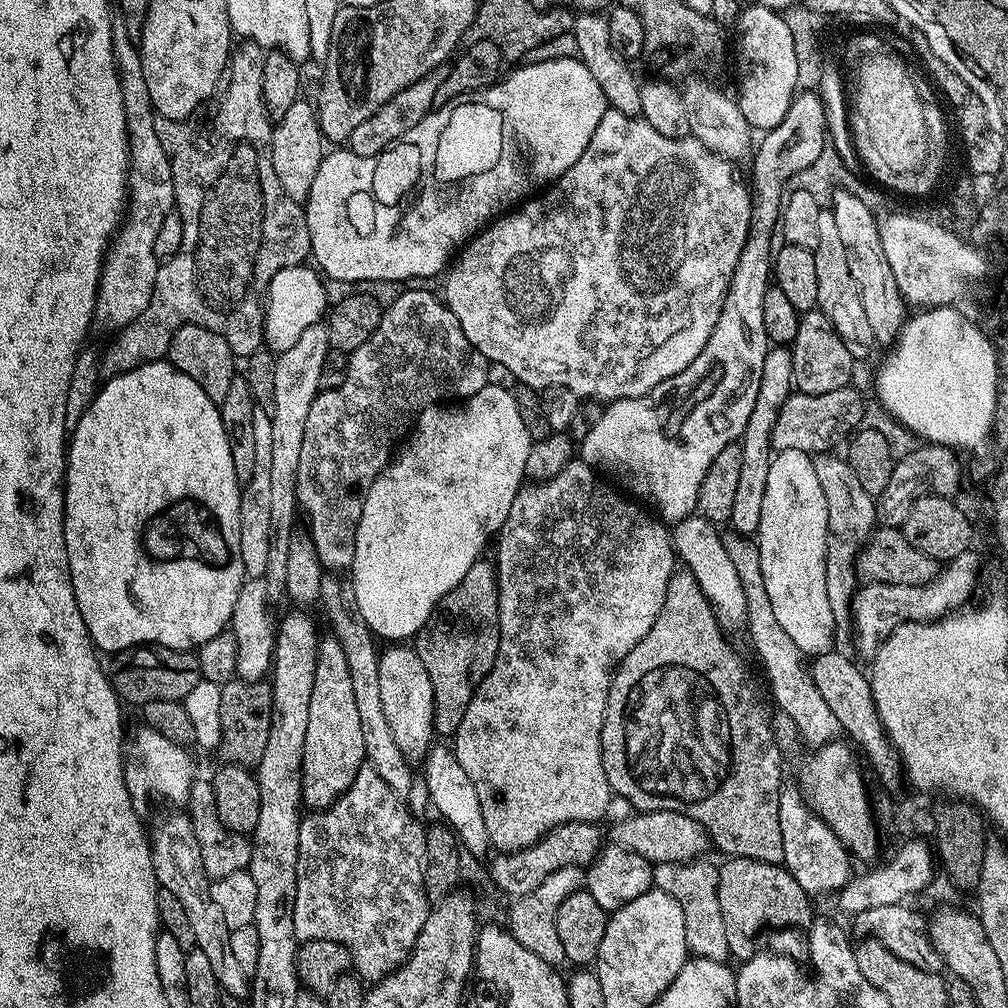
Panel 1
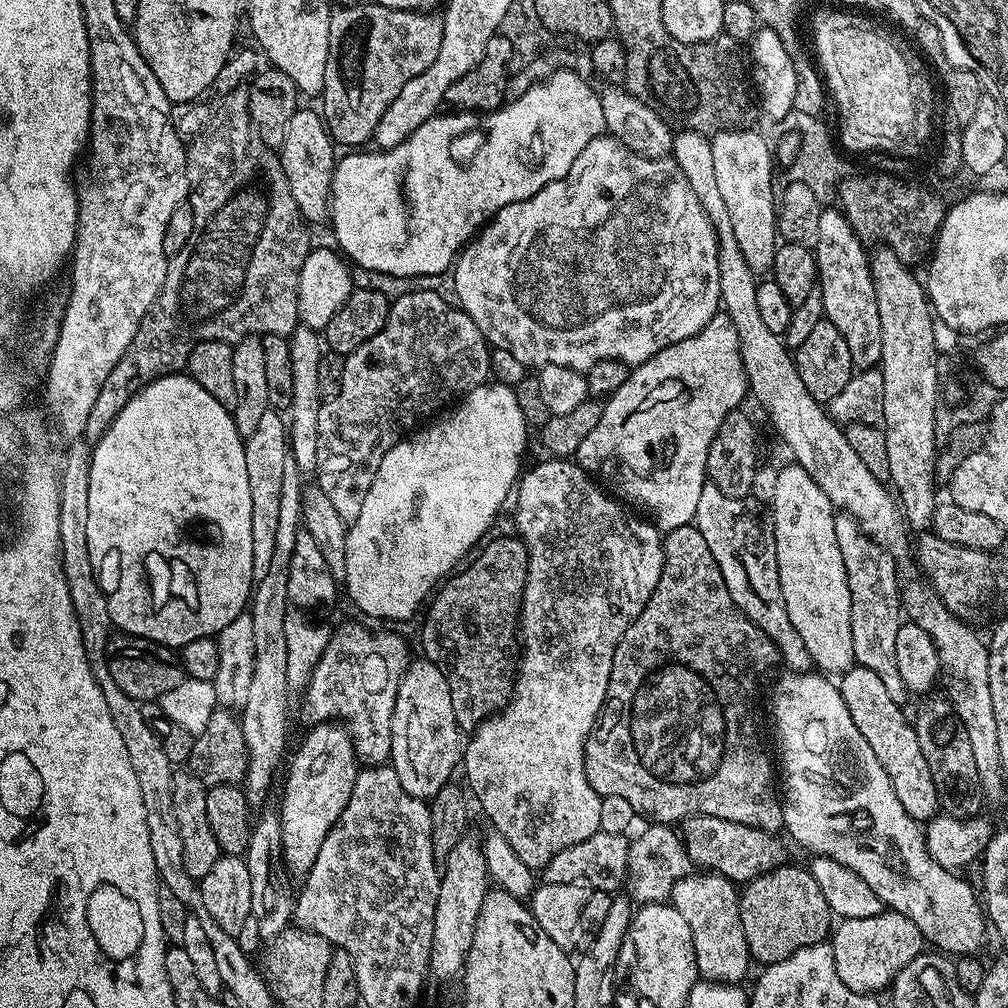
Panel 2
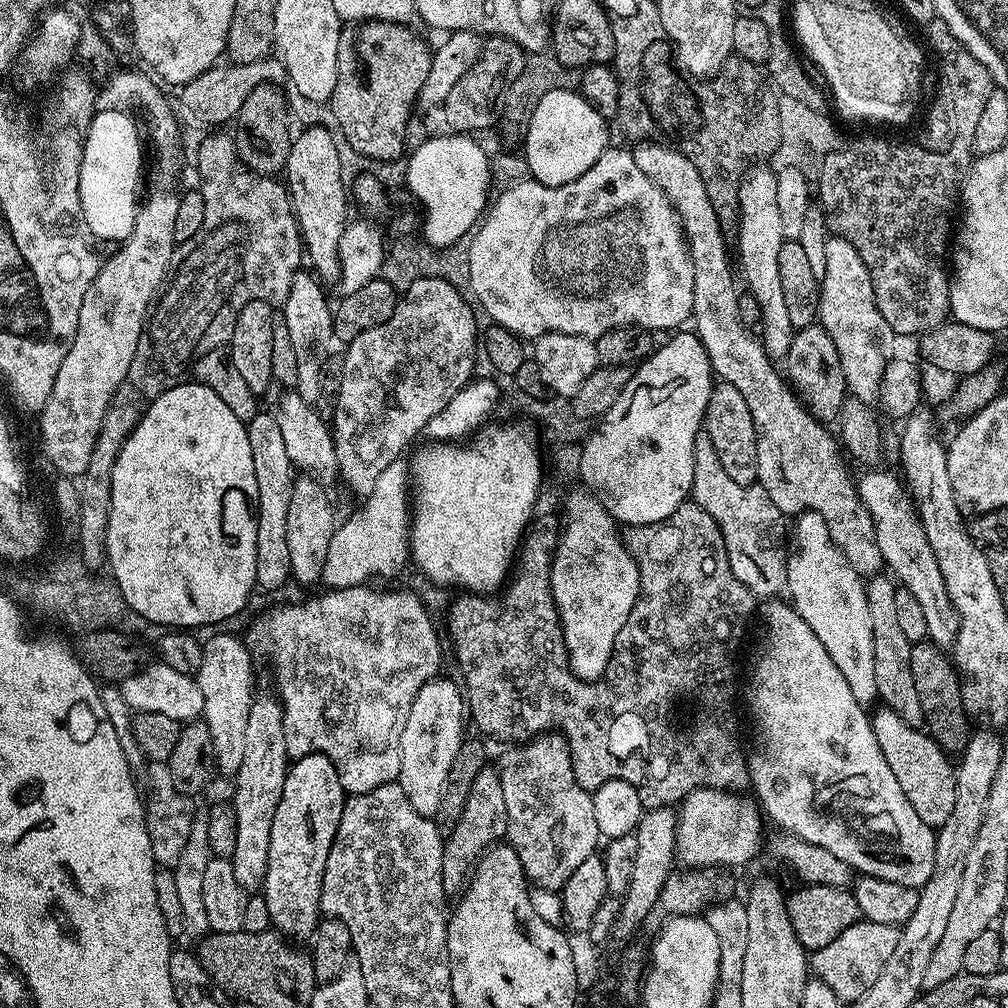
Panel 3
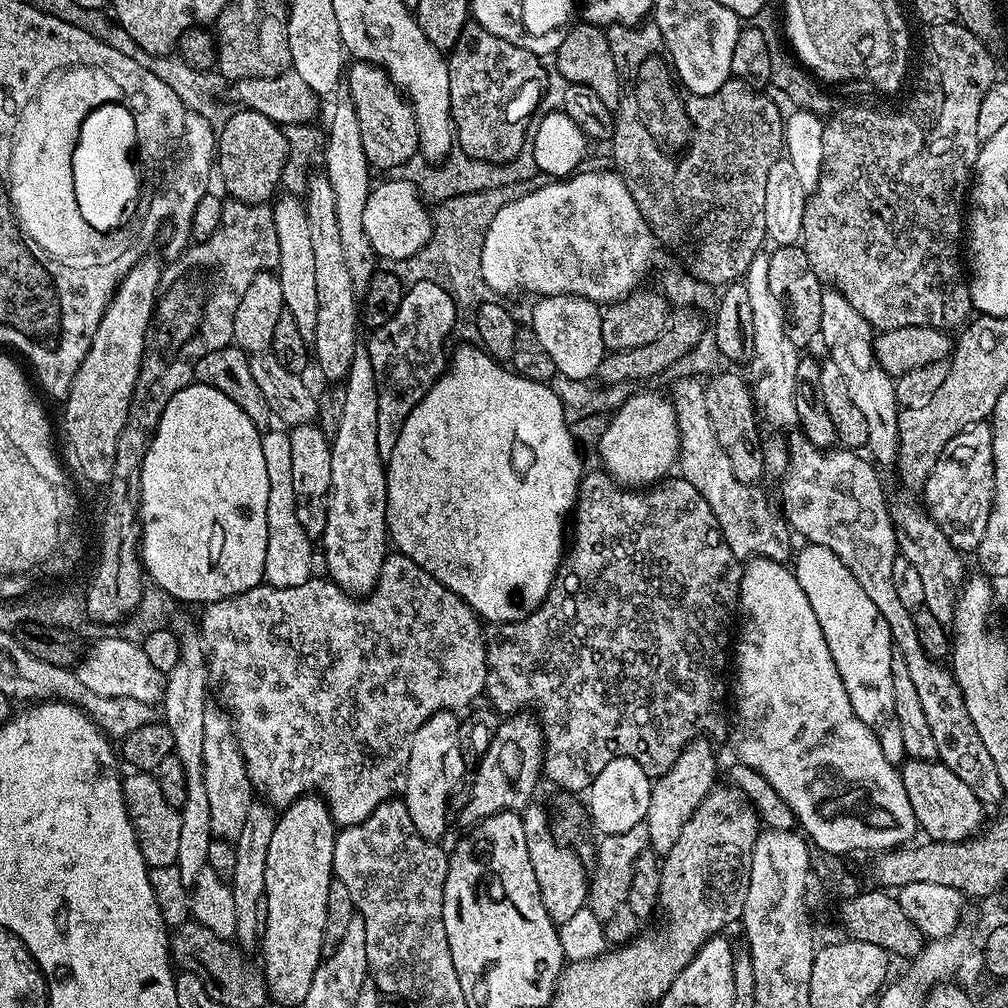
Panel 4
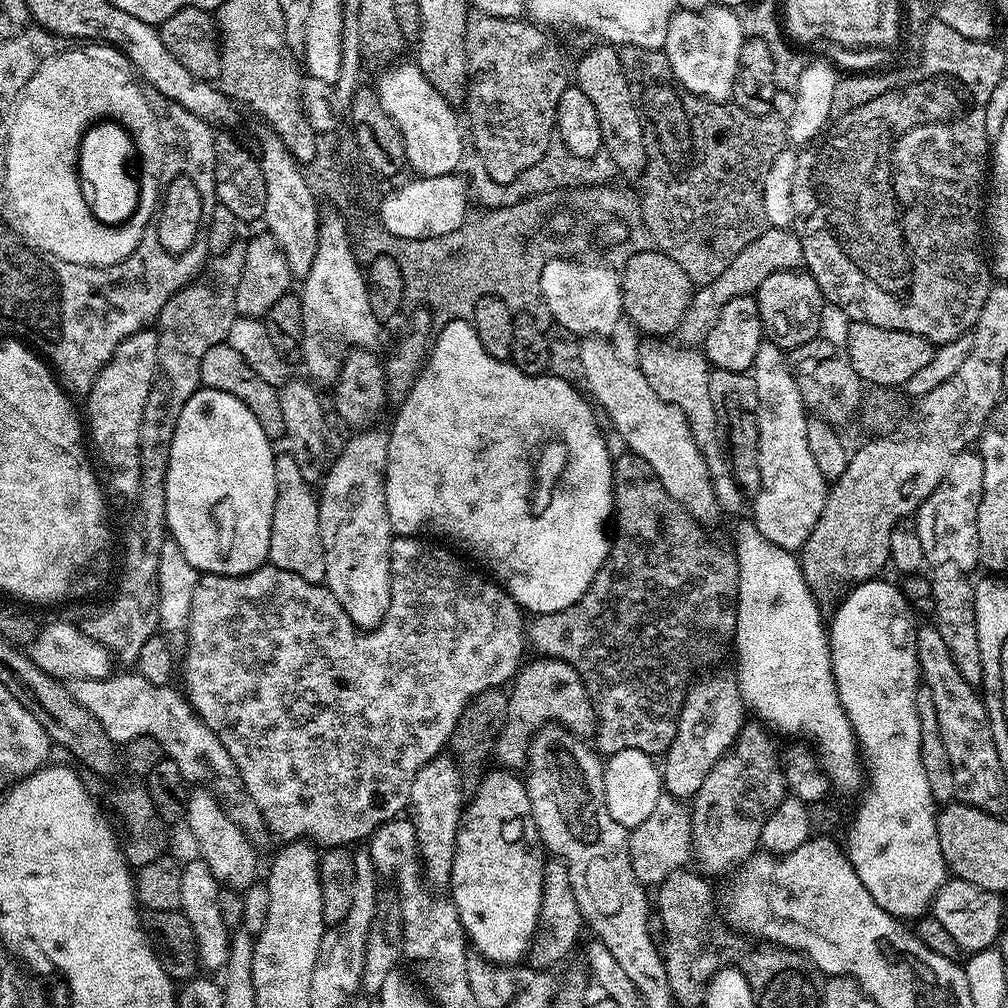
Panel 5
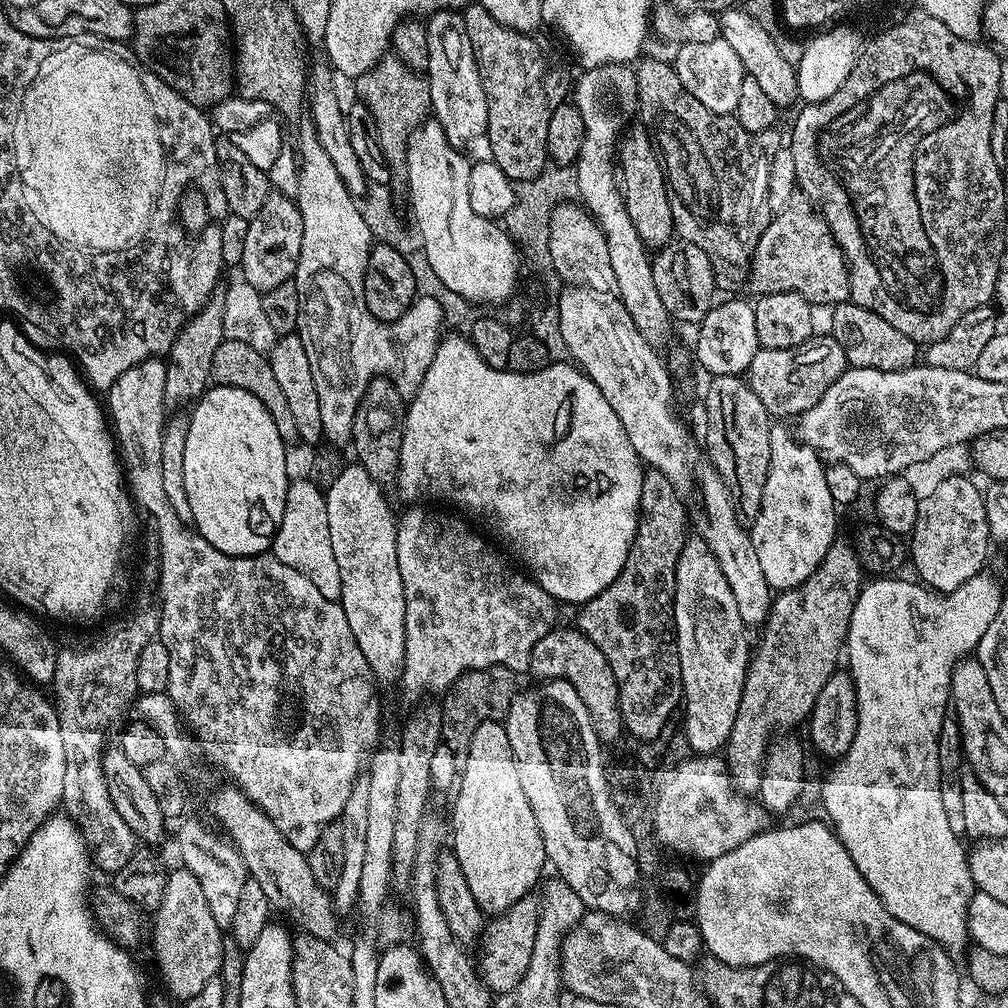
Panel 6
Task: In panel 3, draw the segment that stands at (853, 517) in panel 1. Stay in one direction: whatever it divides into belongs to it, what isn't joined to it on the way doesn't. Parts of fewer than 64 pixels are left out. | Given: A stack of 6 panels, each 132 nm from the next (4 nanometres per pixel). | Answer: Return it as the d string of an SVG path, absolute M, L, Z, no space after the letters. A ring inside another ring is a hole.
M876 574L866 584L866 602L870 606L870 630L874 634L874 682L878 682L876 695L882 701L883 707L894 710L894 714L898 714L902 722L920 728L924 724L924 711L918 703L914 674L910 674L910 650L913 645L908 636L902 634L898 622L894 603L897 585L888 576L887 578L884 574Z

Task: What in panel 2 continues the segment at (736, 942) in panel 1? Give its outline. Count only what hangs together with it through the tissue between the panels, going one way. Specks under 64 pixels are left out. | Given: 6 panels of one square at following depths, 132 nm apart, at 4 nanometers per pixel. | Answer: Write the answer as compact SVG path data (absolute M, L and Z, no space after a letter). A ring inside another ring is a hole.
M788 862L769 872L762 872L743 885L739 889L738 895L740 897L742 934L746 936L748 955L755 963L757 960L760 966L777 964L790 958L799 948L823 944L829 939L834 917L828 910L826 898L822 898L822 890L818 890L818 882L814 882L811 871L807 867L795 868L791 862Z

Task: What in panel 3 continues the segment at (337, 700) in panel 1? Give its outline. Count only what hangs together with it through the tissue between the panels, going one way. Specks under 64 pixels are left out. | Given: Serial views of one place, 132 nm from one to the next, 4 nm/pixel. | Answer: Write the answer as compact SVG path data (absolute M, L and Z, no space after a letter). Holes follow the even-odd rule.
M320 752L301 756L289 767L278 810L274 810L274 826L270 826L270 858L262 885L272 928L285 937L311 937L322 919L322 878L338 822L342 822L345 799L338 770L328 756Z

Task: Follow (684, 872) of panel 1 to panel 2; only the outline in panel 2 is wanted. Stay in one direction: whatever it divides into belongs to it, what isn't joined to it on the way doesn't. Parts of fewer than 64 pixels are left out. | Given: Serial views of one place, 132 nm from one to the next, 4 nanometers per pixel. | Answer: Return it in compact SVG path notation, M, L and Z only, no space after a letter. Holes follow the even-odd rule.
M704 870L699 874L701 876L689 874L677 880L672 887L670 903L690 926L697 973L714 984L739 985L748 972L750 957L746 936L742 934L737 885L715 870Z

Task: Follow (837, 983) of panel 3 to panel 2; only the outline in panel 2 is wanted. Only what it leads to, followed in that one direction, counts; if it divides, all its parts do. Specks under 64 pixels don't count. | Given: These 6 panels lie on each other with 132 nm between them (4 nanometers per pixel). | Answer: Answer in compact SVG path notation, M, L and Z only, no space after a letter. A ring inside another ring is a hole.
M891 910L874 914L874 918L840 920L831 933L830 943L838 978L842 978L850 990L869 994L879 993L879 988L887 989L892 979L926 948L924 935L918 926L914 926L910 918Z

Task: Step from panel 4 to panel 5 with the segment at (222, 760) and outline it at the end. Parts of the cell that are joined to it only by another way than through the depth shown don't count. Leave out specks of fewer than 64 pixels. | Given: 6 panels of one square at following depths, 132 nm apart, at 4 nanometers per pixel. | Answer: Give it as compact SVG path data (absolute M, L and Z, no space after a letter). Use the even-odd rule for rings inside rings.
M196 790L189 795L186 825L196 839L199 859L210 866L210 874L221 886L245 890L258 880L256 875L256 848L248 833L232 821L219 800L210 790Z

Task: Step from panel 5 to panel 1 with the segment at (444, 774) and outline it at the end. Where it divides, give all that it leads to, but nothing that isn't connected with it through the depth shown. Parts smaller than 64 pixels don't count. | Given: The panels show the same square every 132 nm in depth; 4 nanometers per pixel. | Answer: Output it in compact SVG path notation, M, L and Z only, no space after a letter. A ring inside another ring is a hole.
M415 647L385 648L388 649L380 652L378 662L378 687L382 693L382 710L386 714L386 722L390 722L390 730L394 730L394 742L398 742L398 750L402 750L402 754L409 761L419 761L434 742L434 692L430 674L426 674L426 666L422 666L422 658L418 658Z

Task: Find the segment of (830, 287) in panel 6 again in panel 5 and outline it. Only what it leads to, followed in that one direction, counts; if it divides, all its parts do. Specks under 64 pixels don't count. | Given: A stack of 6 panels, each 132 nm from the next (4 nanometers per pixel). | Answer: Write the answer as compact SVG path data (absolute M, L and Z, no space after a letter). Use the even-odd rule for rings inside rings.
M765 227L763 234L754 238L754 242L750 242L746 246L746 250L742 250L742 254L738 254L738 258L734 258L734 262L730 262L730 266L726 266L726 270L722 270L722 274L718 274L718 278L714 282L699 285L693 291L692 301L686 310L684 320L680 323L679 343L684 346L703 345L710 330L714 330L715 324L718 323L718 314L722 310L722 306L726 306L726 302L755 294L758 286L762 286L762 282L766 282L766 278L770 278L770 274L782 270L796 270L803 263L802 246L795 231L788 228Z

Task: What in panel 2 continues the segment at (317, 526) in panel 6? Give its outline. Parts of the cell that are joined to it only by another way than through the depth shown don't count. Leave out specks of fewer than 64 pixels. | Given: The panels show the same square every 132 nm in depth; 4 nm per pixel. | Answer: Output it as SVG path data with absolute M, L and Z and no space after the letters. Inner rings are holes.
M269 410L262 414L254 434L244 441L246 454L246 474L250 474L250 498L254 501L254 514L250 514L250 534L254 538L253 581L262 579L270 566L274 554L274 537L278 530L278 509L282 503L282 465L288 459L289 429L286 420L279 411Z

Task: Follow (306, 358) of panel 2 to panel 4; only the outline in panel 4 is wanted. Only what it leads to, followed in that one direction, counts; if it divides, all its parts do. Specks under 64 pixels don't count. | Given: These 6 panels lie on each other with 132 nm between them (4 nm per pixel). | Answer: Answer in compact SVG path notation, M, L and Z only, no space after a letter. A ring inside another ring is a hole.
M282 196L272 206L279 250L276 273L281 283L285 311L294 318L302 338L310 342L314 337L318 320L318 290L315 289L315 255L311 243L310 224L306 218L303 201L298 196Z

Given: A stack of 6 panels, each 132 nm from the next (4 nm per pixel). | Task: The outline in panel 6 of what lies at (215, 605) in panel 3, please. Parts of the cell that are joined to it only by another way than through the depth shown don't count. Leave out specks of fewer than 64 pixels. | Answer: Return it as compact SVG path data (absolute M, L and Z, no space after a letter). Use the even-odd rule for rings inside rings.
M212 386L195 401L195 404L196 409L187 417L188 433L186 434L185 458L183 459L187 501L190 502L190 508L193 510L191 523L194 525L195 531L199 532L202 538L206 538L206 542L210 542L210 546L214 546L214 550L222 550L222 554L259 556L267 553L272 547L272 538L276 535L278 526L282 522L282 510L286 510L286 494L290 483L290 475L288 476L289 449L282 442L282 438L278 438L278 430L274 427L274 418L270 418L270 414L266 414L266 406L262 406L262 402L258 402L258 398L254 398L254 394L250 394L246 390Z

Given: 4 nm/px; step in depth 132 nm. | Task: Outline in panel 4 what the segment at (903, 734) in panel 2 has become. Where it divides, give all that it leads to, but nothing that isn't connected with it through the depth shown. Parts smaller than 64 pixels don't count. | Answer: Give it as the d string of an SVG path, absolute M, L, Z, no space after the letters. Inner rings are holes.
M908 758L899 765L898 771L906 786L906 794L910 798L919 831L925 832L929 841L971 838L981 831L985 823L985 805L974 798L970 786L966 786L966 782L962 782L962 778L954 774L954 770L936 760Z

